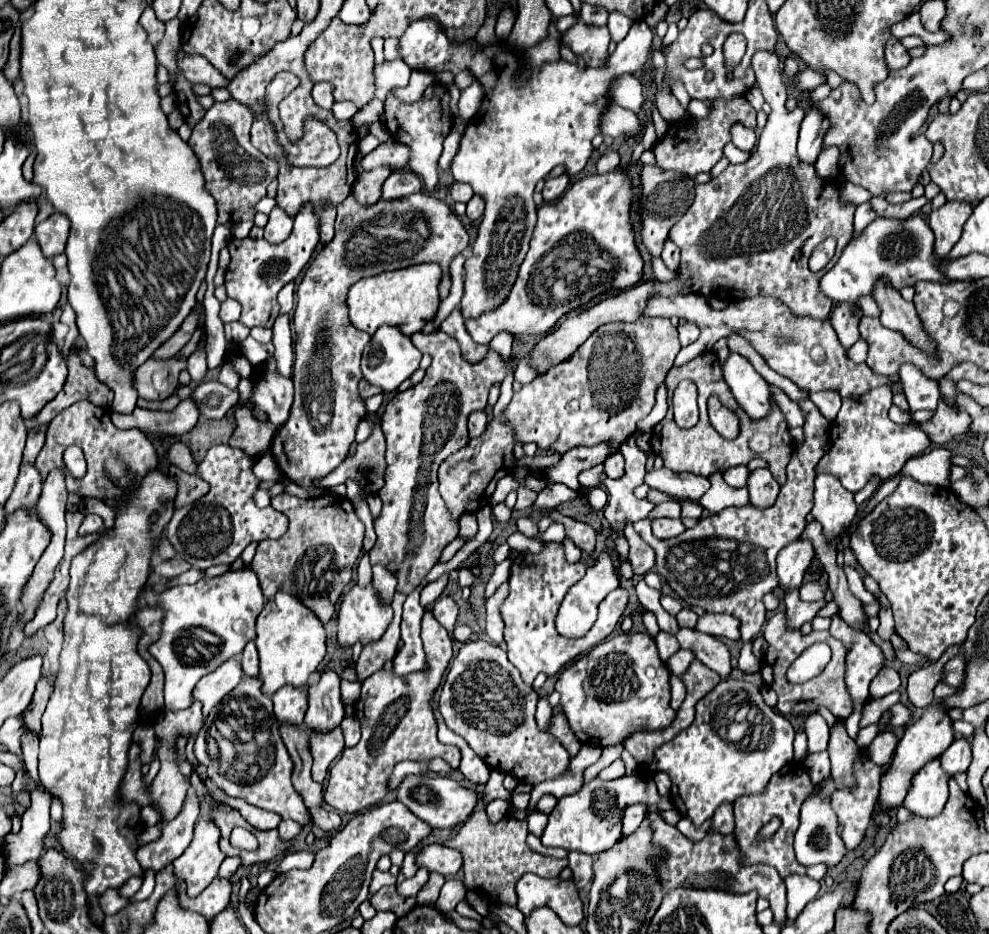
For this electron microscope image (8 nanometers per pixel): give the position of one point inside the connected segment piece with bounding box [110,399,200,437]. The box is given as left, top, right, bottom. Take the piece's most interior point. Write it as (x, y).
(174, 423)

